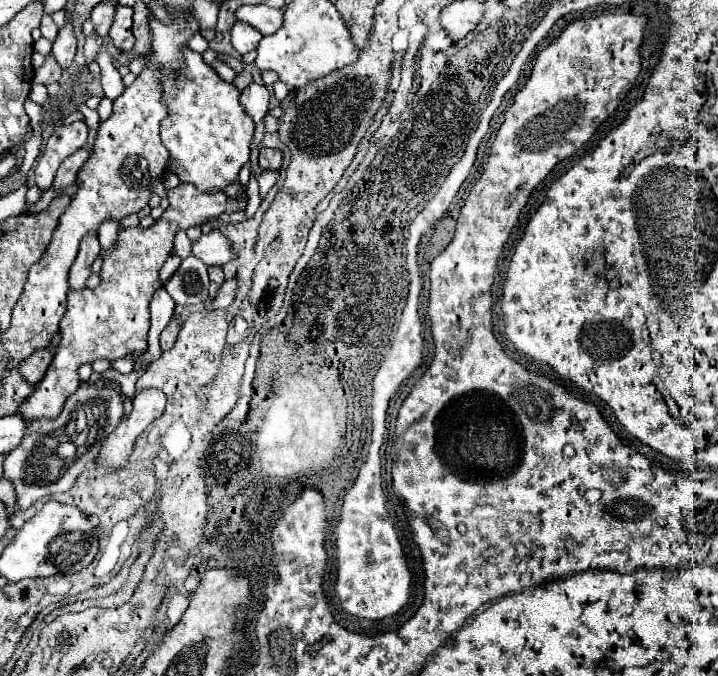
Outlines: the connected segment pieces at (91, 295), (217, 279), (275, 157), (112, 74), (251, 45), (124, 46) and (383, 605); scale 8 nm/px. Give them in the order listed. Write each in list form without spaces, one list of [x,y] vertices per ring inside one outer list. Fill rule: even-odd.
[[[178,184],[176,188],[168,190],[168,196],[170,208],[160,220],[156,220],[154,226],[120,230],[116,248],[112,252],[102,252],[104,266],[100,270],[102,282],[98,288],[68,292],[66,314],[60,322],[62,342],[42,382],[38,382],[36,390],[18,406],[18,414],[28,422],[38,418],[56,418],[62,412],[66,398],[80,386],[78,368],[82,364],[92,364],[94,360],[116,360],[130,352],[142,354],[148,346],[146,334],[150,326],[150,298],[154,290],[162,288],[158,270],[172,254],[174,234],[180,228],[204,224],[210,218],[216,218],[224,212],[244,210],[246,206],[246,196],[228,198],[224,192],[202,194],[194,184]]]
[[[210,266],[208,274],[210,274],[210,296],[214,298],[214,294],[218,292],[218,286],[222,286],[224,282],[224,272],[220,266]]]
[[[262,150],[260,152],[260,168],[262,170],[280,170],[282,152],[280,150]]]
[[[100,54],[96,58],[100,70],[102,70],[102,88],[104,88],[104,96],[110,100],[116,100],[122,92],[124,92],[124,83],[122,76],[118,74],[118,70],[112,64],[110,54]]]
[[[236,22],[234,30],[230,30],[230,34],[234,34],[232,46],[240,56],[244,56],[250,50],[256,50],[256,46],[262,38],[262,34],[258,34],[258,30],[254,30],[252,26],[246,26],[244,22]]]
[[[116,6],[114,22],[108,32],[114,46],[122,52],[128,52],[134,48],[134,36],[132,36],[132,8],[128,6]]]
[[[372,416],[372,442],[368,448],[366,462],[360,468],[360,474],[350,488],[350,494],[344,494],[340,520],[334,528],[336,544],[336,596],[344,612],[356,618],[382,620],[396,614],[410,598],[412,574],[406,566],[402,544],[392,520],[386,514],[386,500],[380,482],[380,446],[386,432],[386,418]],[[384,424],[384,428],[376,428]]]

